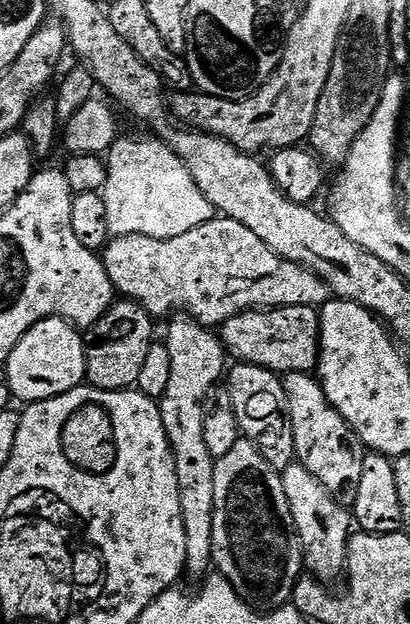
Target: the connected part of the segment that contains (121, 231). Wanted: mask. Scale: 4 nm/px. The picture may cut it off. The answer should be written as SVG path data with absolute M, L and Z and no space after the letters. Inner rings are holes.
M121 135L108 147L108 169L102 195L106 202L109 237L140 234L146 238L169 240L214 218L212 203L202 190L198 190L198 182L194 182L182 158L178 158L163 140L151 139Z

